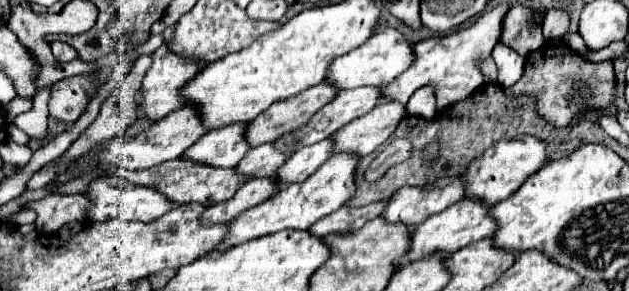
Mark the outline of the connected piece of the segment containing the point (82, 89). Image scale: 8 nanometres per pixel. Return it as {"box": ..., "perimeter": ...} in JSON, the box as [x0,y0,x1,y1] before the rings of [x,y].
{"box":[50,75,94,123],"perimeter":[[[92,75],[68,77],[66,81],[58,81],[50,89],[50,117],[62,123],[74,123],[86,109],[88,95],[94,89]]]}

